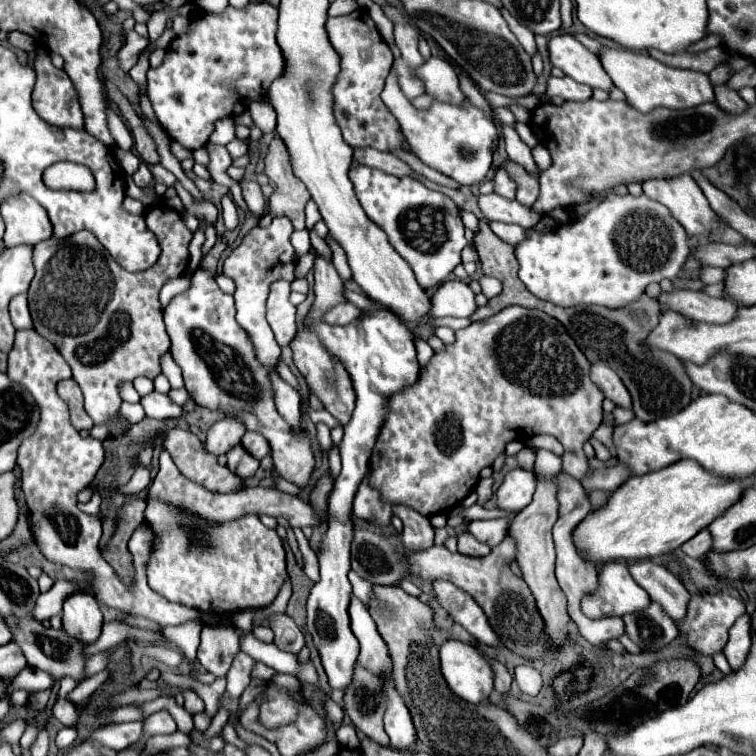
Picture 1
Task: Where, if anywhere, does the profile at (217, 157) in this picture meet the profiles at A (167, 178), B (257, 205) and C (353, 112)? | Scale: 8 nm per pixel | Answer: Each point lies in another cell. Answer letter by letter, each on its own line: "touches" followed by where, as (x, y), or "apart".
A: apart
B: touches (242, 197)
C: apart

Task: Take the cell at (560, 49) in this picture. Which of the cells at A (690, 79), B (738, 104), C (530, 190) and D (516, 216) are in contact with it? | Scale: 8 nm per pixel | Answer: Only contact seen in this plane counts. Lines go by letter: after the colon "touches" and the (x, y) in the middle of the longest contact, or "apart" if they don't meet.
A: touches (605, 71)
B: apart
C: apart
D: apart

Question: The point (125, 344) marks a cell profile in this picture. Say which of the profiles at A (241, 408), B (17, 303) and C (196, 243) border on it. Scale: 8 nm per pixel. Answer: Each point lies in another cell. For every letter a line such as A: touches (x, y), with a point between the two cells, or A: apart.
A: touches (166, 329)
B: touches (29, 310)
C: touches (189, 253)

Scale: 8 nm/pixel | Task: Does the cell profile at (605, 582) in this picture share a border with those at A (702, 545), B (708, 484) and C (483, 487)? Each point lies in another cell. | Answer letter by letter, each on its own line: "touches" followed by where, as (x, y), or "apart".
A: apart
B: touches (613, 561)
C: apart

